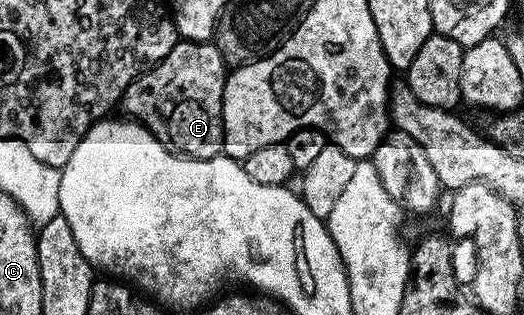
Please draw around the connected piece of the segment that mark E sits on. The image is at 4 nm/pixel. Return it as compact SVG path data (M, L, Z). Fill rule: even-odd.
M181 39L170 50L170 54L166 54L166 58L162 58L158 63L152 65L151 68L145 68L142 75L134 82L130 82L130 86L124 92L122 101L123 115L131 118L135 123L141 124L148 133L154 138L158 138L158 142L162 142L165 148L170 152L176 153L177 156L188 156L192 160L209 160L215 156L221 155L224 150L224 81L226 79L226 65L222 54L216 49L215 43L205 42L203 40L185 40Z

